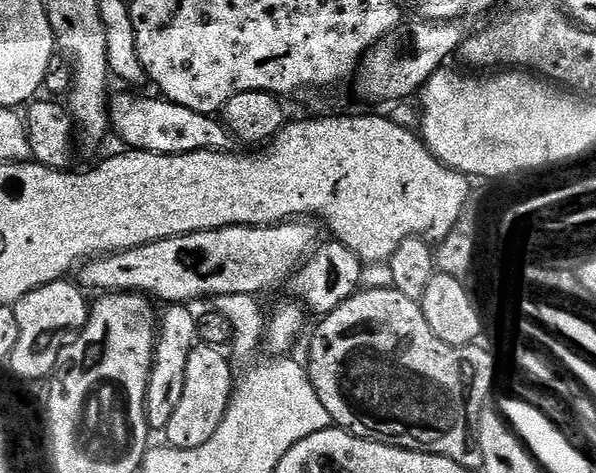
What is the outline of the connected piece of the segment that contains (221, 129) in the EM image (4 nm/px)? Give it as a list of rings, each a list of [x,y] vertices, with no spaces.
[[[119,92],[110,97],[109,100],[109,124],[115,132],[124,140],[126,147],[131,150],[138,150],[141,152],[160,152],[161,154],[169,154],[170,156],[176,156],[177,154],[185,154],[186,152],[226,152],[232,147],[233,137],[227,130],[227,125],[223,123],[222,119],[216,118],[214,115],[206,116],[201,114],[197,110],[189,110],[189,106],[177,106],[171,100],[166,98],[158,98],[159,100],[154,100],[151,96],[134,96],[131,92]]]

